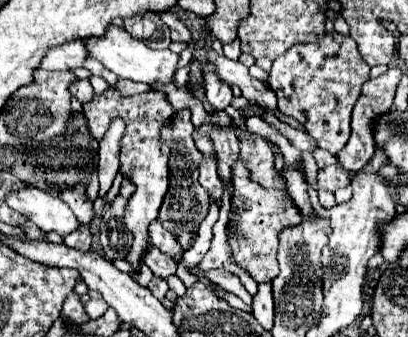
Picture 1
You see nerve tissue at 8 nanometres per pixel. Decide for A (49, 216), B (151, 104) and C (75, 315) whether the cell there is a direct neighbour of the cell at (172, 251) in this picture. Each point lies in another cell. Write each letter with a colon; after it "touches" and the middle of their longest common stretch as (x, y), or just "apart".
A: apart
B: touches (148, 232)
C: apart

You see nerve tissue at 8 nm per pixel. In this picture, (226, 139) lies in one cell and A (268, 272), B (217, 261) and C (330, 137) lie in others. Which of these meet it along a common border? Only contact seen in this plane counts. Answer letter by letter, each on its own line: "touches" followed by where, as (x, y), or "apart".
A: touches (232, 175)
B: touches (228, 188)
C: apart

